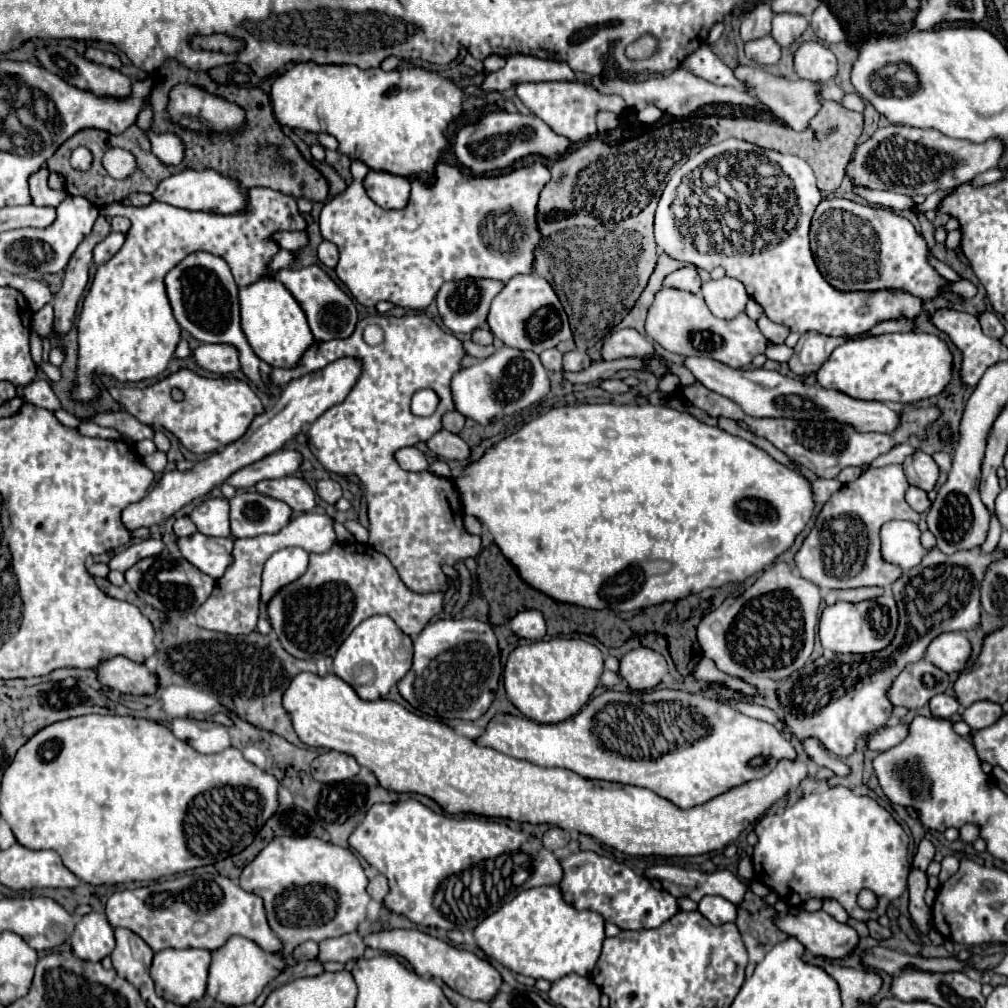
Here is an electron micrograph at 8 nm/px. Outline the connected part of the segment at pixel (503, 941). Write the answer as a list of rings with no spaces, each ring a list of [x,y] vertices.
[[[539,886],[539,888],[523,890],[509,904],[501,906],[495,914],[487,916],[475,928],[475,942],[489,958],[495,958],[497,962],[501,962],[505,968],[509,968],[515,974],[545,978],[549,982],[555,982],[571,972],[589,976],[601,954],[603,940],[605,940],[605,918],[599,912],[591,912],[591,910],[579,912],[577,908],[567,904],[565,898],[561,896],[559,886]]]

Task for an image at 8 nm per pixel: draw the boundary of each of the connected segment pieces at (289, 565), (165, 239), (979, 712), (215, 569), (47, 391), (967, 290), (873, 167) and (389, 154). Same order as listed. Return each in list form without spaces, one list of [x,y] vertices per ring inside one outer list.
[[[283,548],[269,556],[263,568],[263,584],[261,584],[261,610],[267,608],[273,592],[297,580],[309,564],[309,554],[303,548]]]
[[[271,188],[247,190],[247,204],[243,212],[229,216],[201,212],[187,214],[187,210],[173,208],[163,202],[151,202],[147,206],[113,202],[99,212],[103,216],[127,216],[131,220],[131,230],[127,232],[123,248],[97,268],[91,290],[85,296],[77,318],[79,378],[73,398],[81,402],[97,398],[97,388],[91,382],[93,372],[109,374],[121,382],[139,382],[153,378],[167,368],[179,344],[181,328],[171,312],[163,280],[165,274],[185,256],[197,250],[221,256],[227,264],[231,264],[237,286],[245,288],[261,278],[277,274],[269,268],[273,256],[281,250],[273,240],[275,232],[307,228],[307,220],[299,212],[295,198]]]
[[[979,700],[977,704],[971,704],[961,712],[961,718],[971,726],[971,730],[979,730],[985,726],[991,726],[1003,716],[1003,710],[999,704],[993,704],[991,700]]]
[[[195,532],[193,536],[177,538],[177,546],[183,558],[187,558],[193,566],[197,566],[201,572],[209,574],[215,580],[231,564],[231,548],[233,548],[231,538],[213,538]]]
[[[33,380],[33,382],[25,388],[25,392],[23,392],[23,400],[31,402],[31,404],[35,404],[35,406],[47,408],[47,410],[51,410],[51,412],[63,408],[61,402],[59,402],[59,398],[53,394],[51,386],[47,384],[47,380]]]
[[[961,280],[959,284],[953,284],[953,290],[955,290],[961,298],[965,298],[965,300],[969,300],[969,298],[973,298],[973,296],[977,294],[977,286],[971,284],[969,280]]]
[[[885,126],[879,128],[867,142],[857,148],[855,160],[847,166],[847,174],[855,184],[863,184],[877,190],[889,190],[905,196],[933,194],[935,190],[951,190],[977,174],[995,168],[1005,152],[1001,140],[987,140],[985,144],[969,144],[969,140],[957,140],[943,136],[931,128],[913,126]]]
[[[301,62],[278,75],[271,86],[271,104],[279,124],[307,132],[327,132],[339,140],[339,152],[345,156],[359,158],[377,172],[415,176],[423,184],[435,180],[437,158],[449,146],[446,130],[461,112],[461,102],[463,94],[451,80],[421,68],[385,72],[381,68],[361,70],[349,64]]]

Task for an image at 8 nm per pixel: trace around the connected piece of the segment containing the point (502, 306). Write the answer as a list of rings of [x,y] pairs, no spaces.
[[[521,274],[507,280],[503,290],[491,302],[487,324],[493,336],[497,336],[505,346],[531,350],[535,354],[541,354],[547,348],[555,348],[561,340],[569,340],[573,336],[555,290],[545,278],[537,274]]]

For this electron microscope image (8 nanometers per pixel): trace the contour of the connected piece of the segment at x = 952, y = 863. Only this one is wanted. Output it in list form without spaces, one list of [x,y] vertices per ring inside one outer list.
[[[947,856],[941,860],[941,874],[939,874],[939,880],[945,882],[949,876],[953,876],[959,868],[959,860],[955,856]]]

